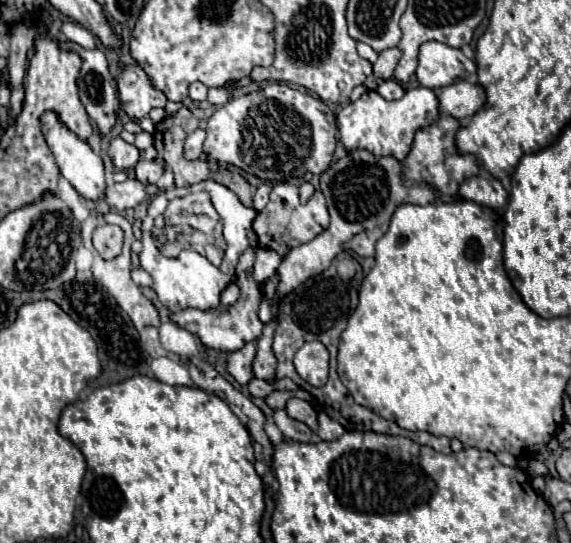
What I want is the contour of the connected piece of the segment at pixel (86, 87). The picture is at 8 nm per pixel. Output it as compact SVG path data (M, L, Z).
M63 42L61 46L65 50L75 50L83 60L77 80L79 96L89 118L97 122L99 134L103 138L111 132L123 112L123 108L119 106L121 102L117 98L117 92L111 84L107 58L101 50L85 50L73 42Z

